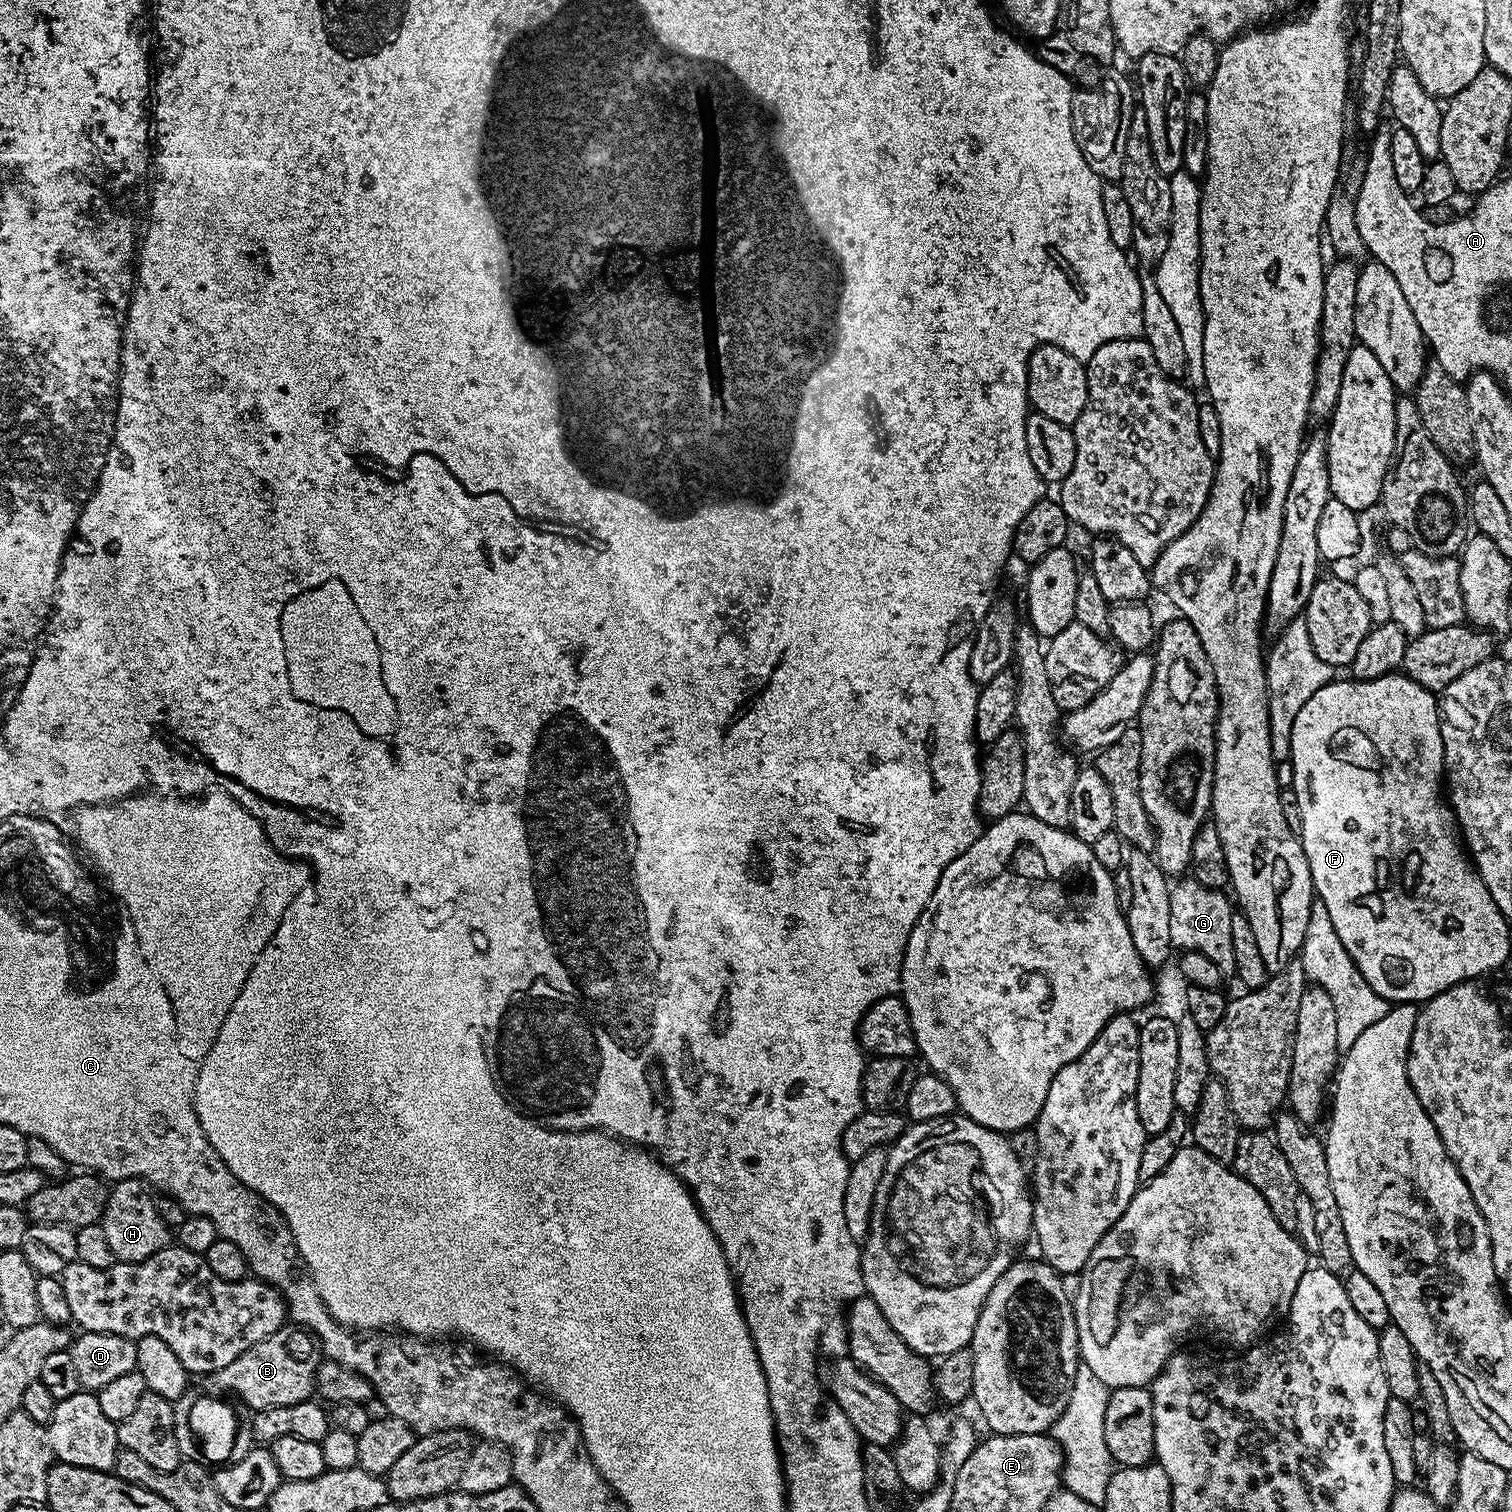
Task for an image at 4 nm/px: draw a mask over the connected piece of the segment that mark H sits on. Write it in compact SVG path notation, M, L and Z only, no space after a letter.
M116 1180L111 1185L106 1210L99 1223L110 1242L110 1250L114 1250L114 1258L122 1264L141 1264L170 1244L168 1224L162 1214L158 1214L156 1196L143 1180Z

